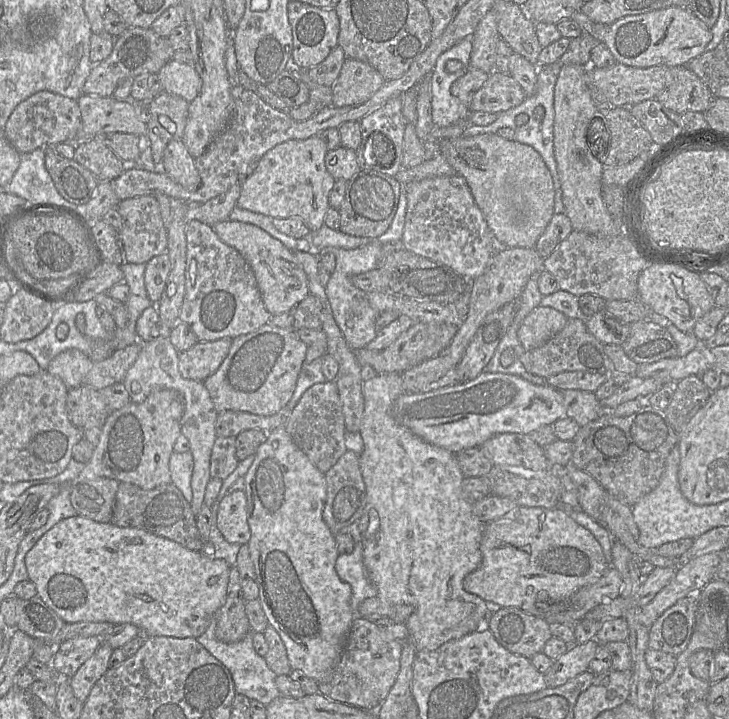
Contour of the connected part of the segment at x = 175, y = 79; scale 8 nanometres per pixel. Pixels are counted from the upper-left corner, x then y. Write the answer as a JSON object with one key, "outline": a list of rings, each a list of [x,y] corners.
{"outline":[[[170,60],[158,72],[163,92],[176,95],[188,103],[201,92],[202,80],[193,65]]]}

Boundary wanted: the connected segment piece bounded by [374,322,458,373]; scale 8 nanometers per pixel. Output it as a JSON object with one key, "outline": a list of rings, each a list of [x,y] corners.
{"outline":[[[414,322],[382,351],[374,367],[385,373],[404,371],[441,354],[450,344],[458,326],[453,323]]]}

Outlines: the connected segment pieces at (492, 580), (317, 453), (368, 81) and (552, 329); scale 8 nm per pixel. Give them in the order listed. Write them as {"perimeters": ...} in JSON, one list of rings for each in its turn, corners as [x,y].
{"perimeters":[[[[518,506],[504,516],[484,524],[480,542],[482,561],[463,580],[465,591],[479,596],[489,605],[516,607],[528,614],[545,618],[551,606],[579,588],[598,580],[611,567],[594,535],[574,521],[562,508]]],[[[334,381],[318,383],[302,395],[285,425],[294,443],[322,472],[327,471],[347,451],[345,446],[345,420],[337,386]]],[[[346,58],[340,74],[331,87],[332,106],[353,106],[366,102],[385,83],[369,64]]],[[[538,306],[523,320],[518,338],[526,351],[538,348],[560,332],[568,318],[551,307]]]]}

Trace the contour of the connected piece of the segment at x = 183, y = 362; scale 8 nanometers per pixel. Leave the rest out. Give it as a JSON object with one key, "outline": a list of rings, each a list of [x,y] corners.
{"outline":[[[232,338],[214,341],[198,341],[185,351],[179,352],[178,368],[182,377],[204,381],[214,374],[226,358]]]}

